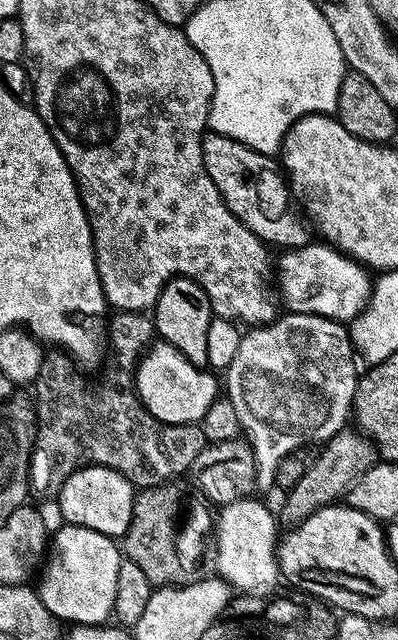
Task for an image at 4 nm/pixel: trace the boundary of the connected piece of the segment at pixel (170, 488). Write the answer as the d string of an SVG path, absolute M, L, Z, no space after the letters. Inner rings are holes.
M180 482L146 487L134 501L134 517L125 534L123 546L128 562L139 565L154 588L190 587L203 578L201 558L210 554L215 539L215 515L204 502L192 507L185 503L185 491Z

